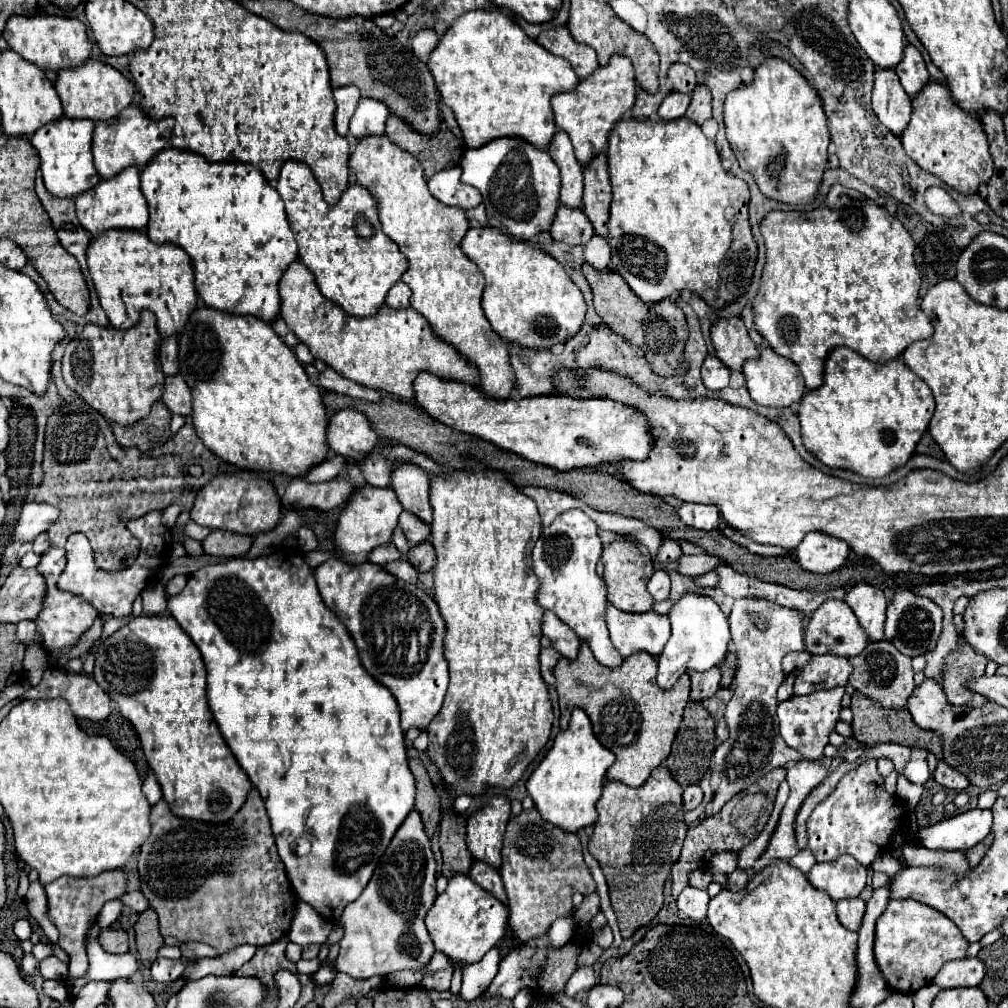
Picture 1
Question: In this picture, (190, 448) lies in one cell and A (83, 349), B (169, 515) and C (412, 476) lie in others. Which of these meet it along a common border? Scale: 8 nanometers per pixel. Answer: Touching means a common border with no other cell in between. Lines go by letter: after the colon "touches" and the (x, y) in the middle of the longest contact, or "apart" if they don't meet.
A: touches (93, 408)
B: touches (168, 504)
C: apart

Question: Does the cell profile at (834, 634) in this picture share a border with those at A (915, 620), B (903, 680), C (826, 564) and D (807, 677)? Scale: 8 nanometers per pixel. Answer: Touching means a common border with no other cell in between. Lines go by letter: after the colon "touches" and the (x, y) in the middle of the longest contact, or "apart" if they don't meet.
A: apart
B: touches (860, 652)
C: apart
D: touches (828, 653)

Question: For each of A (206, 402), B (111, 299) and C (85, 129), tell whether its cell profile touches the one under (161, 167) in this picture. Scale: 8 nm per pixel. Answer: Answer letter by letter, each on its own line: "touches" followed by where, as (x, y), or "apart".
A: touches (236, 314)
B: touches (183, 250)
C: apart

